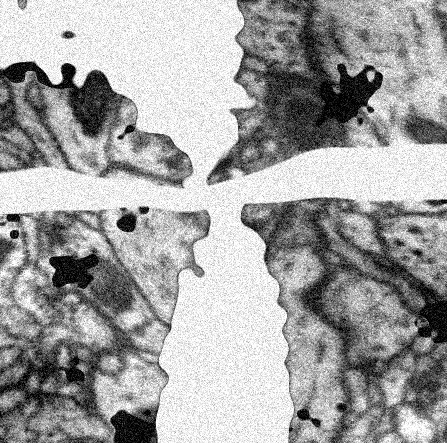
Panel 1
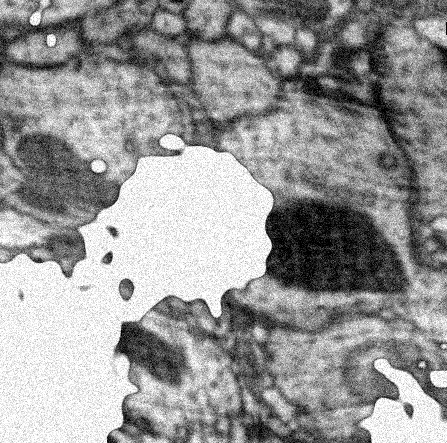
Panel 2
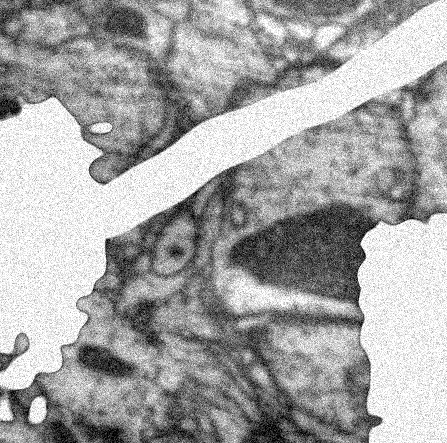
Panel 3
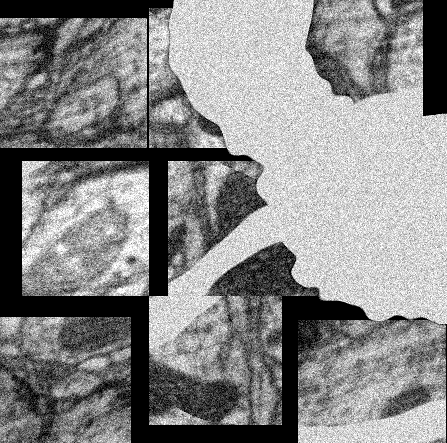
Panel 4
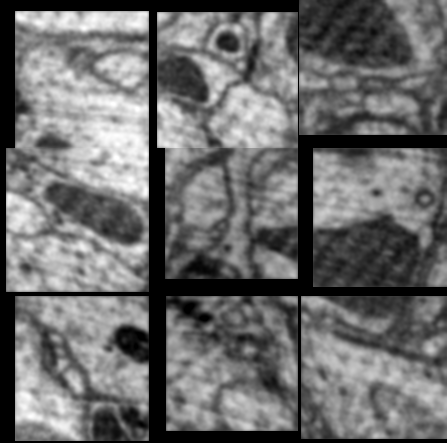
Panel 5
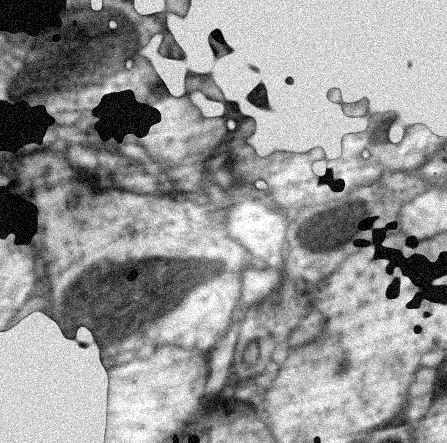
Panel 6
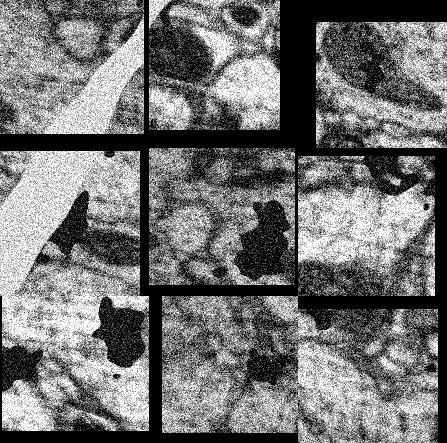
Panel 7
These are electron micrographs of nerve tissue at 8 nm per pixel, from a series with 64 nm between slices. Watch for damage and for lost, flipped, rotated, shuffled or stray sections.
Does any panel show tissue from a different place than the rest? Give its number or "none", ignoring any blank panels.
1

